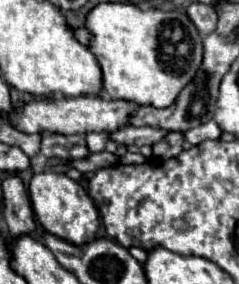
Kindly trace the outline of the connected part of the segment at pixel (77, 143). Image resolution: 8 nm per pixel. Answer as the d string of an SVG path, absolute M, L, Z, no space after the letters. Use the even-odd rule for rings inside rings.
M43 134L41 140L41 152L47 158L85 158L89 156L85 138L79 134L73 136L63 136L63 134Z

